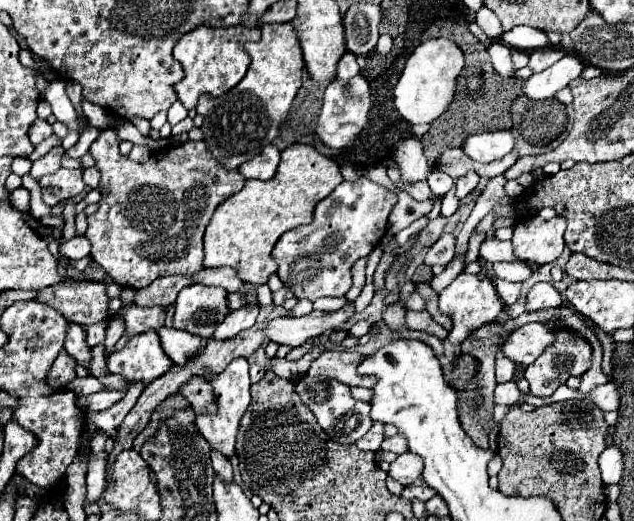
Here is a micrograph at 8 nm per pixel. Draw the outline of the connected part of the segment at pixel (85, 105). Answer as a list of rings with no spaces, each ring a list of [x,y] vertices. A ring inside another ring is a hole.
[[[82,101],[82,111],[84,111],[84,115],[88,117],[88,121],[94,129],[104,131],[104,129],[112,127],[110,121],[108,121],[108,111],[106,109],[102,109],[98,105],[92,105],[90,101]]]

